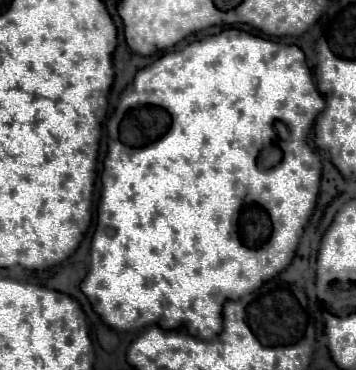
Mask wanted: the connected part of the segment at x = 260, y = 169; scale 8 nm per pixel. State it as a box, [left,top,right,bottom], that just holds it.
[80,30,324,340]

